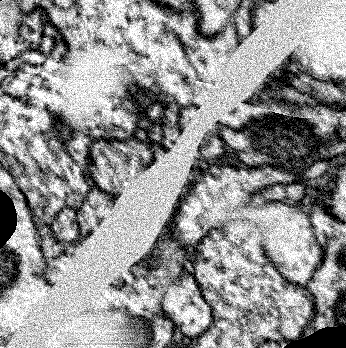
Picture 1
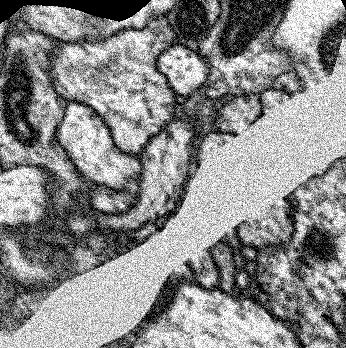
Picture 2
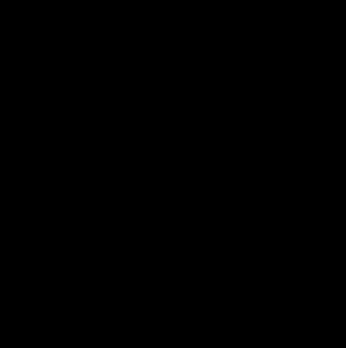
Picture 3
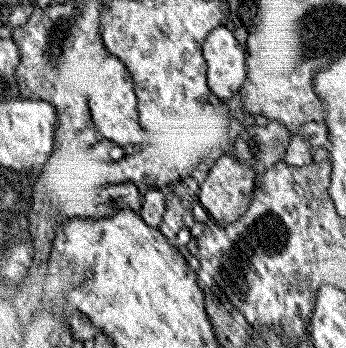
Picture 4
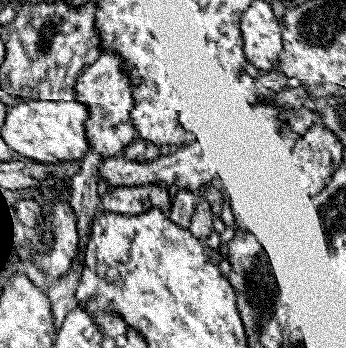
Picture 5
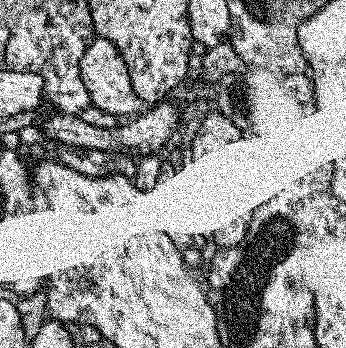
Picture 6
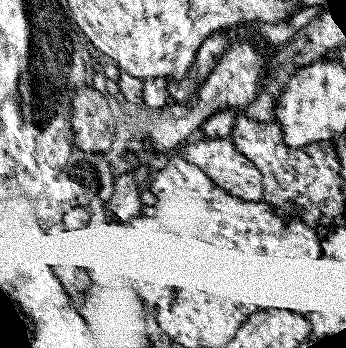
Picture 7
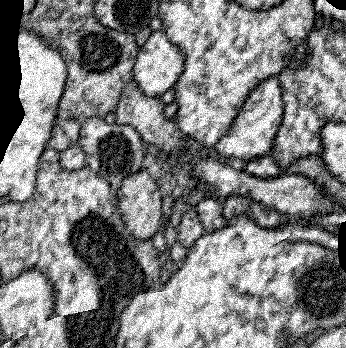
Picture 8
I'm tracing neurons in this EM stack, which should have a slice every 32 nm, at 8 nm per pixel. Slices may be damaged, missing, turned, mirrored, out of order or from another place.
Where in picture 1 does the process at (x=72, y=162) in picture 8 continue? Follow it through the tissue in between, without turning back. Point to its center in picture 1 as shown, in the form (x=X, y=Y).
(x=64, y=226)

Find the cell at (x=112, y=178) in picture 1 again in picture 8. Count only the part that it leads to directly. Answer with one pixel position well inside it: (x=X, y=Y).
(x=138, y=202)

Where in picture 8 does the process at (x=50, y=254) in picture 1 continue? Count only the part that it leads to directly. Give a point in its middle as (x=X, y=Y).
(x=64, y=135)

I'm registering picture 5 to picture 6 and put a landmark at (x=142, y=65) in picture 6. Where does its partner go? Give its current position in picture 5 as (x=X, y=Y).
(x=147, y=92)

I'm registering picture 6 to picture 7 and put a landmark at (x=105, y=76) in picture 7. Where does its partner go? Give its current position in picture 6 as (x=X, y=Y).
(x=202, y=257)

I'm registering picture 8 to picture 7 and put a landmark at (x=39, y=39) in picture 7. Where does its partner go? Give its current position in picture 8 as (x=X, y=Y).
(x=108, y=278)

